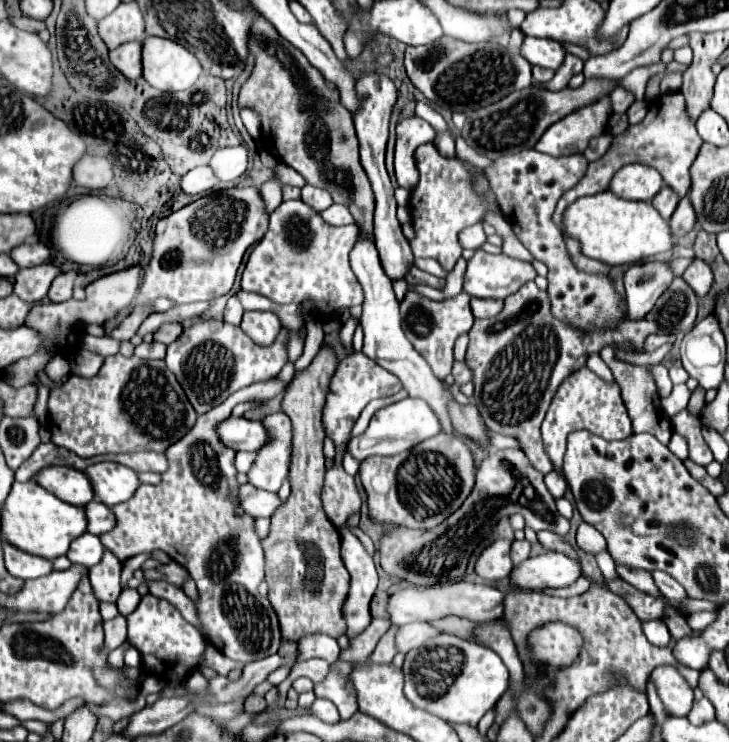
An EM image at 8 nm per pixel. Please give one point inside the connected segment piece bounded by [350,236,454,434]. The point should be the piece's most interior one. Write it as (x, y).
(384, 342)

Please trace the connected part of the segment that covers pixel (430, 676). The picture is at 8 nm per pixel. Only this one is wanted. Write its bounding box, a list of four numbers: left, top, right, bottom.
[404,634,508,726]

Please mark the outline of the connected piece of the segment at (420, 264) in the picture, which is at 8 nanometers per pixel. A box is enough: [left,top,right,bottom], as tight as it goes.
[414,258,446,278]

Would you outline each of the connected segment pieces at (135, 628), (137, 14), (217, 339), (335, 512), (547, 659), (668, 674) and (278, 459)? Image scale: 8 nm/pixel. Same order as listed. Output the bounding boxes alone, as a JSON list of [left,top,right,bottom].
[[128,594,206,684],[98,2,144,50],[164,320,288,414],[322,466,362,526],[530,622,582,668],[652,664,694,716],[248,412,292,492]]

